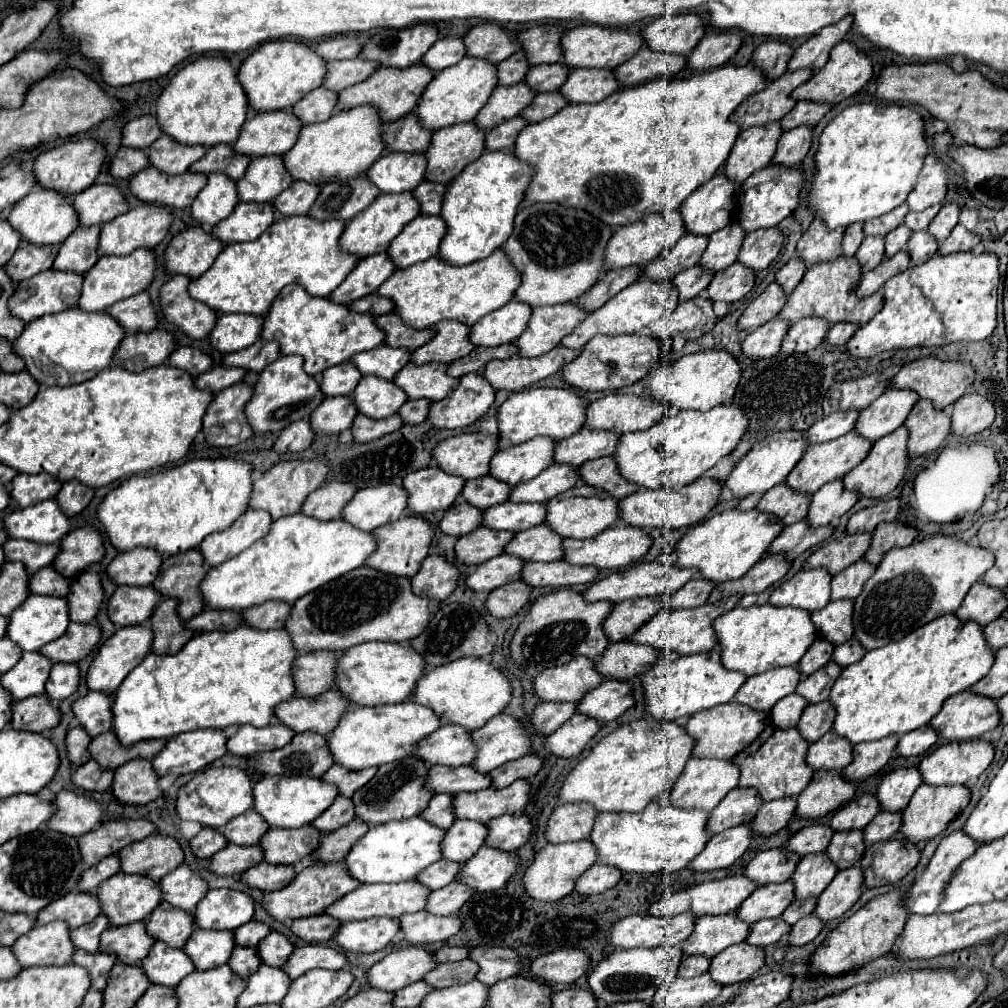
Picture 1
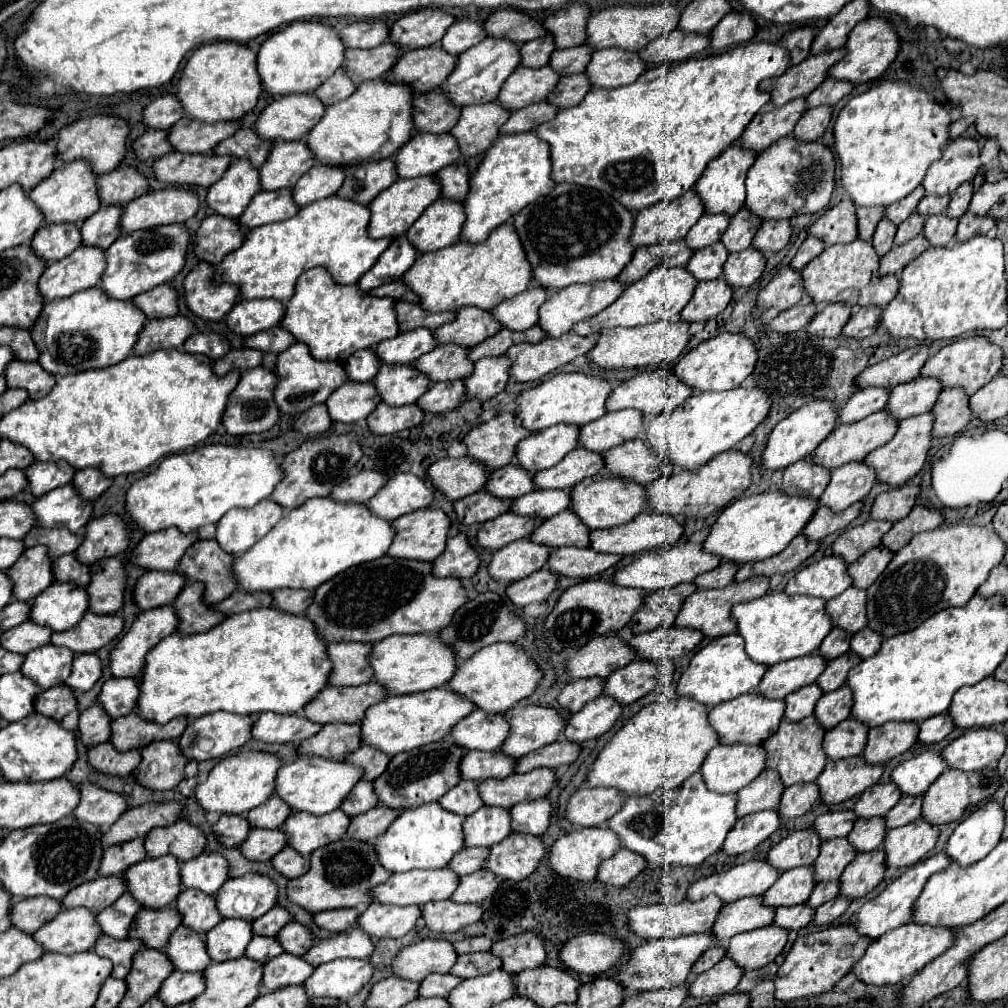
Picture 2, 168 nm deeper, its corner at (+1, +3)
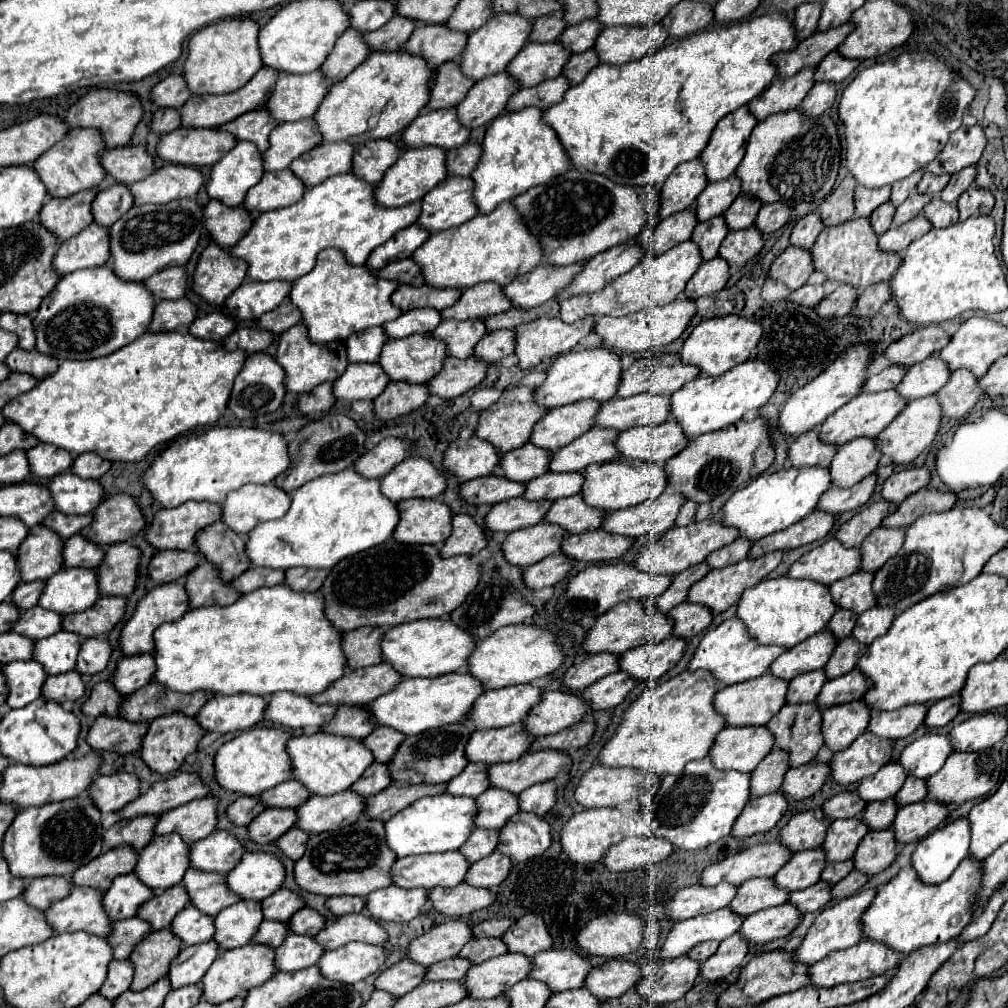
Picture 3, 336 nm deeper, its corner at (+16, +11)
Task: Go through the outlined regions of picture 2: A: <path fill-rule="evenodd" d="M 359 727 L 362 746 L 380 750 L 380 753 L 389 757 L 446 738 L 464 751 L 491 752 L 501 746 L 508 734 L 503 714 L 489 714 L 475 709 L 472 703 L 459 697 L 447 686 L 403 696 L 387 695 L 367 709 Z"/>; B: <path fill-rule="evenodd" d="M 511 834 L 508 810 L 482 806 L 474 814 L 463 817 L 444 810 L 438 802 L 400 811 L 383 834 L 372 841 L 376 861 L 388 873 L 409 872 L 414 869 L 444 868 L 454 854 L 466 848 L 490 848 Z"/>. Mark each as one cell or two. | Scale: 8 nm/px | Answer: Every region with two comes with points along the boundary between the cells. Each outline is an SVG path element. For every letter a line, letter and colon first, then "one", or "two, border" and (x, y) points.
A: two, border (474, 709), (450, 729), (449, 737)
B: two, border (464, 817), (461, 823), (461, 834), (465, 846)

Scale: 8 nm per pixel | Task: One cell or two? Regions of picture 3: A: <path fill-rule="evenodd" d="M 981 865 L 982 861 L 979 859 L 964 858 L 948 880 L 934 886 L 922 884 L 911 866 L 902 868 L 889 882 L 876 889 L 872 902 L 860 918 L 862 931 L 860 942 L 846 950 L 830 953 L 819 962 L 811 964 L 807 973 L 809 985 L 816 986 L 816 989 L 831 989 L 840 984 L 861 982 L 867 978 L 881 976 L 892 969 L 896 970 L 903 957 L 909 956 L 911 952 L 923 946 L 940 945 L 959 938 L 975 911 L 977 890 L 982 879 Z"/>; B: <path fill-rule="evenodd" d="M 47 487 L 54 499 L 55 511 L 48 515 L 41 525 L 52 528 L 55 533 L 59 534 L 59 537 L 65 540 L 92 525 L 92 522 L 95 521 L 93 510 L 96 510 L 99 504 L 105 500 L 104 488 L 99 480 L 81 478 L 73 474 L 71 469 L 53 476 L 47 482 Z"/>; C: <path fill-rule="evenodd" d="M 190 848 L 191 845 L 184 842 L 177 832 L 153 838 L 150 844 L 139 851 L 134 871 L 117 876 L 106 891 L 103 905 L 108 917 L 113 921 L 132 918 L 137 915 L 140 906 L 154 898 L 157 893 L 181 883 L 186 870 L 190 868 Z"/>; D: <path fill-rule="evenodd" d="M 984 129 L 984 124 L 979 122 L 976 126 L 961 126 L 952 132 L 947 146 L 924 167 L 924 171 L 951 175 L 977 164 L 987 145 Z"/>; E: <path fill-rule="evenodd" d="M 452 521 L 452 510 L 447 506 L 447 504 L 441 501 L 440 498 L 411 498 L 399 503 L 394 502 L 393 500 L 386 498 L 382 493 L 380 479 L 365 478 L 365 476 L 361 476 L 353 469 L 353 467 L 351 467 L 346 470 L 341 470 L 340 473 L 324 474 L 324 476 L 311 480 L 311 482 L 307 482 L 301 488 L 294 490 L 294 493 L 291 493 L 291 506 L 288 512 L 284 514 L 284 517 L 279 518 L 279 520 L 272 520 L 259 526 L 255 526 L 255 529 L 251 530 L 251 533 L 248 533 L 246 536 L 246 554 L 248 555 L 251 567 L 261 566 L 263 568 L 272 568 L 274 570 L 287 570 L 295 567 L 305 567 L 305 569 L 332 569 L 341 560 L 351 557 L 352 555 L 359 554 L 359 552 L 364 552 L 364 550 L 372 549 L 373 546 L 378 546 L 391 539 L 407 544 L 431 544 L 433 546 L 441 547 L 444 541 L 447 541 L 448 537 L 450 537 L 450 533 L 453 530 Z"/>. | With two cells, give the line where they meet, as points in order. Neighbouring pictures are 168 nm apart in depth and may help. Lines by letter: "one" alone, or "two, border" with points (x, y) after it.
A: two, border (862, 939), (880, 942), (903, 956)
B: two, border (55, 511), (59, 510), (70, 514), (92, 513)
C: two, border (132, 871), (141, 881), (157, 892)
D: one
E: two, border (398, 503), (399, 520), (395, 525), (392, 534), (393, 538)

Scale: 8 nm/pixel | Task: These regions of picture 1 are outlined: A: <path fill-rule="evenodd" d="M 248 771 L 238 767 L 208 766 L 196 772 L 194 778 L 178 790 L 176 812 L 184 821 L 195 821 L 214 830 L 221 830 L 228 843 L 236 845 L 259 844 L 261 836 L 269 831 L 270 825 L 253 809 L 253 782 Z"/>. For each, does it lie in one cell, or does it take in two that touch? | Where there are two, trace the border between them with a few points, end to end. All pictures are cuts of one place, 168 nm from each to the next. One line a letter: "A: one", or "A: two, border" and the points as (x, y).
A: two, border (252, 808), (234, 816), (220, 829)

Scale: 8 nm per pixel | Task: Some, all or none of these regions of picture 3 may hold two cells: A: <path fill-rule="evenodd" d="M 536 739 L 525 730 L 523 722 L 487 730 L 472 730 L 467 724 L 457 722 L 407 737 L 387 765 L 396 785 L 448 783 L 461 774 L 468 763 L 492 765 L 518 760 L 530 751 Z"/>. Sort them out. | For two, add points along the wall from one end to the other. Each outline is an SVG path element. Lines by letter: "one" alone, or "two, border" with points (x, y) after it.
A: two, border (472, 730), (464, 751), (469, 762)

